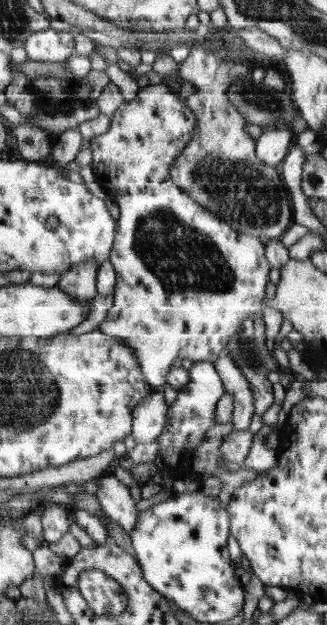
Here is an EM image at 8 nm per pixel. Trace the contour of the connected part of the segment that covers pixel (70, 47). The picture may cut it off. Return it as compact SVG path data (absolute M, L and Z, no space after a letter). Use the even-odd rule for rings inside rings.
M52 28L35 32L25 42L28 59L39 63L65 63L75 51L75 36Z

